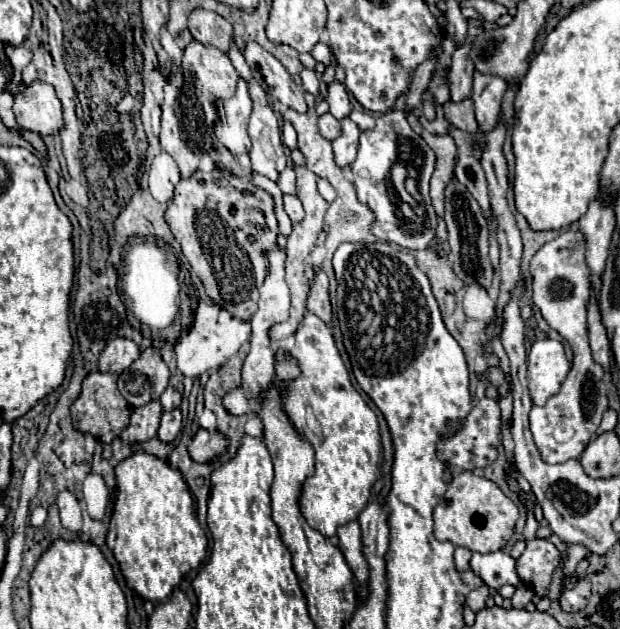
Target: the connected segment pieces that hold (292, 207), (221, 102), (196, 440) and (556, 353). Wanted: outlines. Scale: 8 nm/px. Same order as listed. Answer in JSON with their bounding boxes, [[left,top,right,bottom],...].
[[284,195,304,225],[214,81,252,153],[188,429,228,463],[528,339,570,405]]

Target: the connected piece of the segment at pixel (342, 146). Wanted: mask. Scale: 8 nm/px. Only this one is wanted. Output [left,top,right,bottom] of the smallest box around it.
[332,117,360,167]

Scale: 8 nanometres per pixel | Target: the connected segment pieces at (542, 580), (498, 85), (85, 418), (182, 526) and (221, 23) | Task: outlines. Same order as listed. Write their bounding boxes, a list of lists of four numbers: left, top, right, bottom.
[[516,539,560,597],[474,75,506,133],[72,371,132,443],[106,453,208,605],[188,9,232,55]]

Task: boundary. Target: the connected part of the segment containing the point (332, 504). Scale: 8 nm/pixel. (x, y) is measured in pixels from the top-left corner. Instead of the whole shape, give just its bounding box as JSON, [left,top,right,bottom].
[284,313,382,537]

